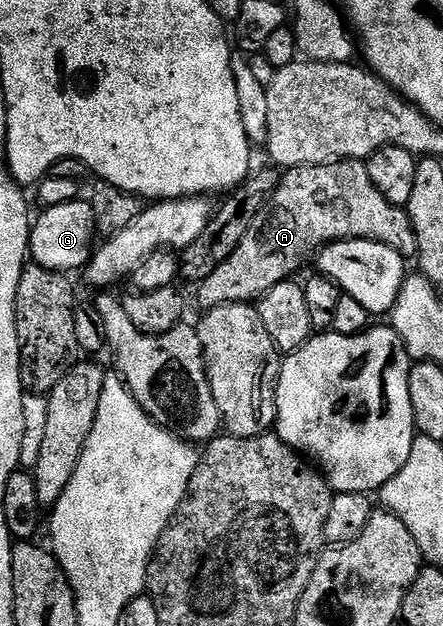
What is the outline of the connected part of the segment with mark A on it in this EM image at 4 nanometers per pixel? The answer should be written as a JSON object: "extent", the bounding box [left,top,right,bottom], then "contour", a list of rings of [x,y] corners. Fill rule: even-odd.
{"extent":[198,160,418,311],"contour":[[[339,160],[323,166],[287,169],[277,192],[270,197],[264,217],[234,254],[200,283],[198,298],[207,311],[241,302],[257,303],[276,284],[293,279],[302,262],[310,257],[311,261],[330,243],[345,242],[347,238],[388,244],[407,260],[418,253],[418,237],[409,214],[380,196],[380,188],[372,184],[365,161]]]}

